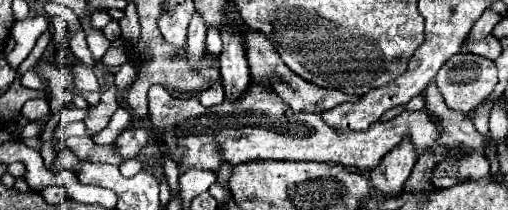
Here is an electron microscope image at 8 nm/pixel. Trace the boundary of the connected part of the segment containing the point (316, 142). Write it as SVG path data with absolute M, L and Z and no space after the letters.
M252 82L250 92L246 92L246 98L240 98L238 102L222 102L212 108L204 108L198 98L174 98L162 86L154 84L148 90L148 100L150 100L150 126L154 130L154 138L158 142L164 142L168 148L168 154L184 168L204 168L204 170L214 170L222 158L230 164L242 164L242 162L252 162L254 158L258 160L314 160L314 162L336 162L344 166L352 166L360 172L370 172L374 170L380 160L392 152L404 138L410 138L416 150L428 150L432 148L438 138L442 136L442 124L440 118L430 114L428 110L416 110L416 112L402 112L396 118L388 122L374 122L366 132L354 132L354 134L338 134L330 130L320 114L308 114L308 112L292 112L276 94L270 94L268 90L262 90L256 82Z

